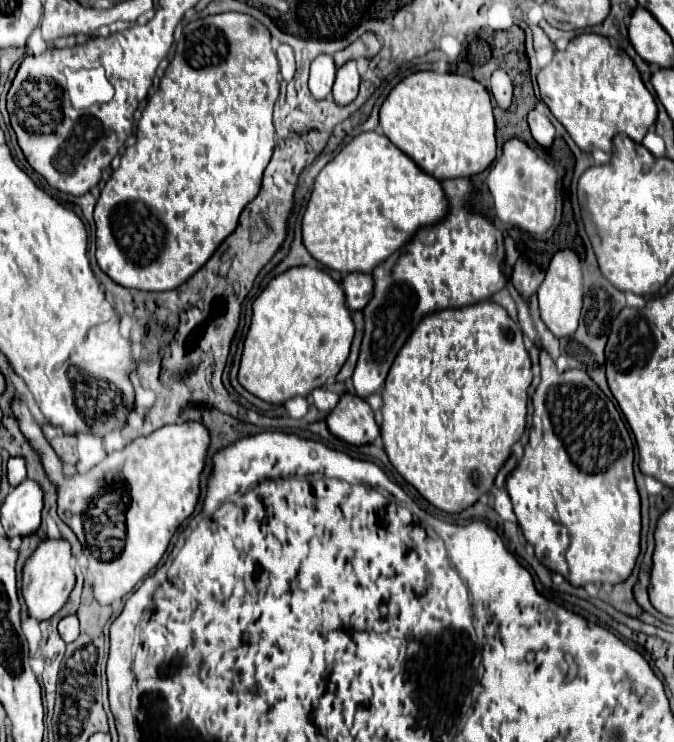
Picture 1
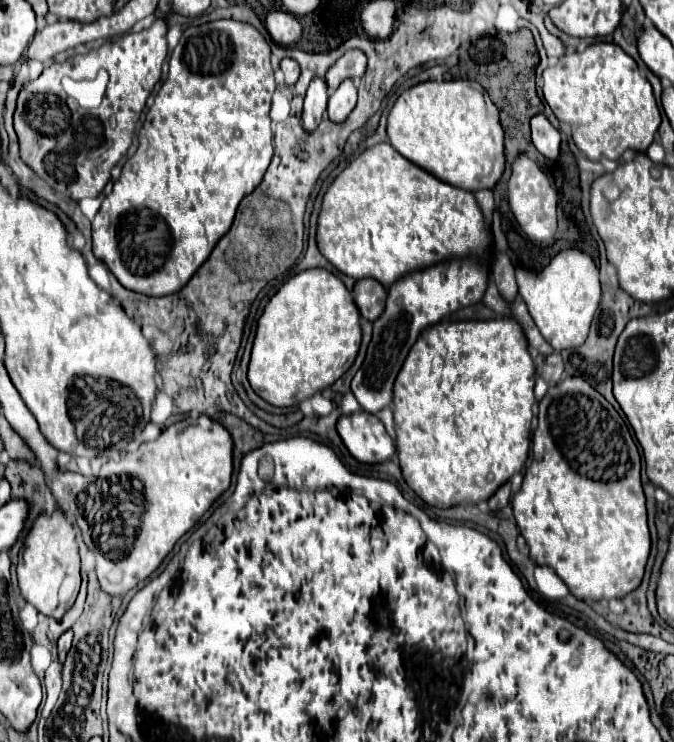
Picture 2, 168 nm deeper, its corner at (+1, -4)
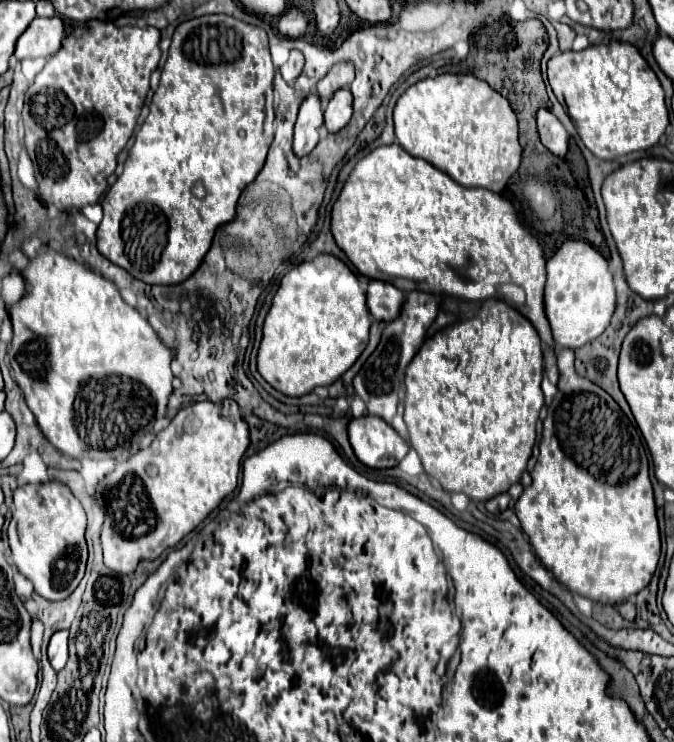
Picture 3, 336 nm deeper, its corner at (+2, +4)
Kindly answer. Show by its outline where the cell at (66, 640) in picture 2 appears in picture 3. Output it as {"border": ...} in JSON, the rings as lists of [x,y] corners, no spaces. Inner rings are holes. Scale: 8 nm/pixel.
{"border":[[[57,631],[49,641],[47,653],[55,671],[61,671],[67,663],[67,639],[69,639],[69,631]]]}

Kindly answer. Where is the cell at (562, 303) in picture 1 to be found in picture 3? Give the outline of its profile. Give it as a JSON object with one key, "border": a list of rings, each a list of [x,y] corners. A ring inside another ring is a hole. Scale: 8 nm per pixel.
{"border":[[[569,239],[547,261],[545,315],[557,347],[577,349],[599,337],[615,309],[615,285],[607,261],[587,241]]]}

